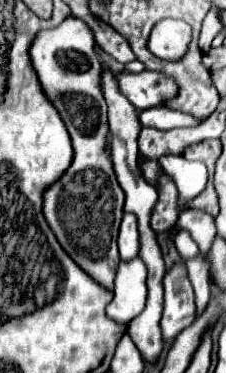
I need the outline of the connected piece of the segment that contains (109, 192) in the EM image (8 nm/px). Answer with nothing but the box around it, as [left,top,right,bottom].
[31,17,125,289]

